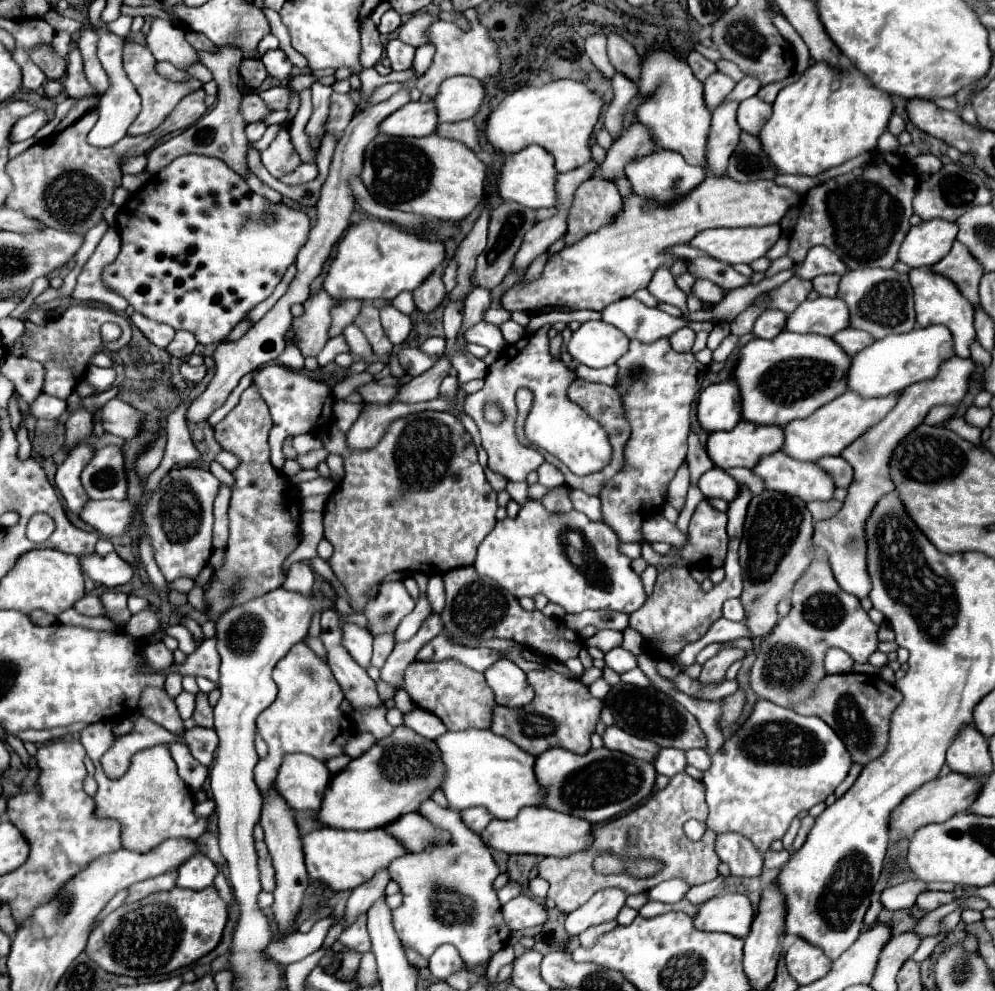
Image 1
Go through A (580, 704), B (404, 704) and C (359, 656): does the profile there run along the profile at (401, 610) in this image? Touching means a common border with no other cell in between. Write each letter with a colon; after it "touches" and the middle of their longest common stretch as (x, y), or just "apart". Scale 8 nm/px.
A: apart
B: apart
C: touches (369, 632)

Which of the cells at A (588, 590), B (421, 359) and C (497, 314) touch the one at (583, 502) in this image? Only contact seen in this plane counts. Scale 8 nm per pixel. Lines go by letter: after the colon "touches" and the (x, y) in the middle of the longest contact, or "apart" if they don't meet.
A: touches (587, 515)
B: apart
C: apart

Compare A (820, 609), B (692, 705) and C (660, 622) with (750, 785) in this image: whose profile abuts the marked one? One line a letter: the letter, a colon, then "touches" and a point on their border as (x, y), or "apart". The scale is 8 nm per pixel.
A: touches (773, 703)
B: touches (719, 748)
C: apart

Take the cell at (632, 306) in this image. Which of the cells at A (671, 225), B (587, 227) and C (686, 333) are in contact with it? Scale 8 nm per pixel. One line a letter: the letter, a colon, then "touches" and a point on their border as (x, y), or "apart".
A: touches (616, 301)
B: apart
C: touches (677, 329)

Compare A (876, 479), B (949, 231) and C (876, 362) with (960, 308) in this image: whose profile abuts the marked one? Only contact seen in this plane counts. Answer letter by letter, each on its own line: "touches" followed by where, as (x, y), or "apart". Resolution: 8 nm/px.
A: touches (962, 356)
B: touches (921, 267)
C: touches (947, 328)

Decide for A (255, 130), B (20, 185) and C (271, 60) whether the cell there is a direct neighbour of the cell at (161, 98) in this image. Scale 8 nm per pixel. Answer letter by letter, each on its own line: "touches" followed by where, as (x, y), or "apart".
A: apart
B: touches (165, 115)
C: apart

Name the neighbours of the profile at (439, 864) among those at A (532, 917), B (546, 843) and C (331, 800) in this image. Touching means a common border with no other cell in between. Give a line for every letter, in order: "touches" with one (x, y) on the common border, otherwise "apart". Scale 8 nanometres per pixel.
A: touches (504, 920)
B: touches (483, 841)
C: touches (422, 802)

